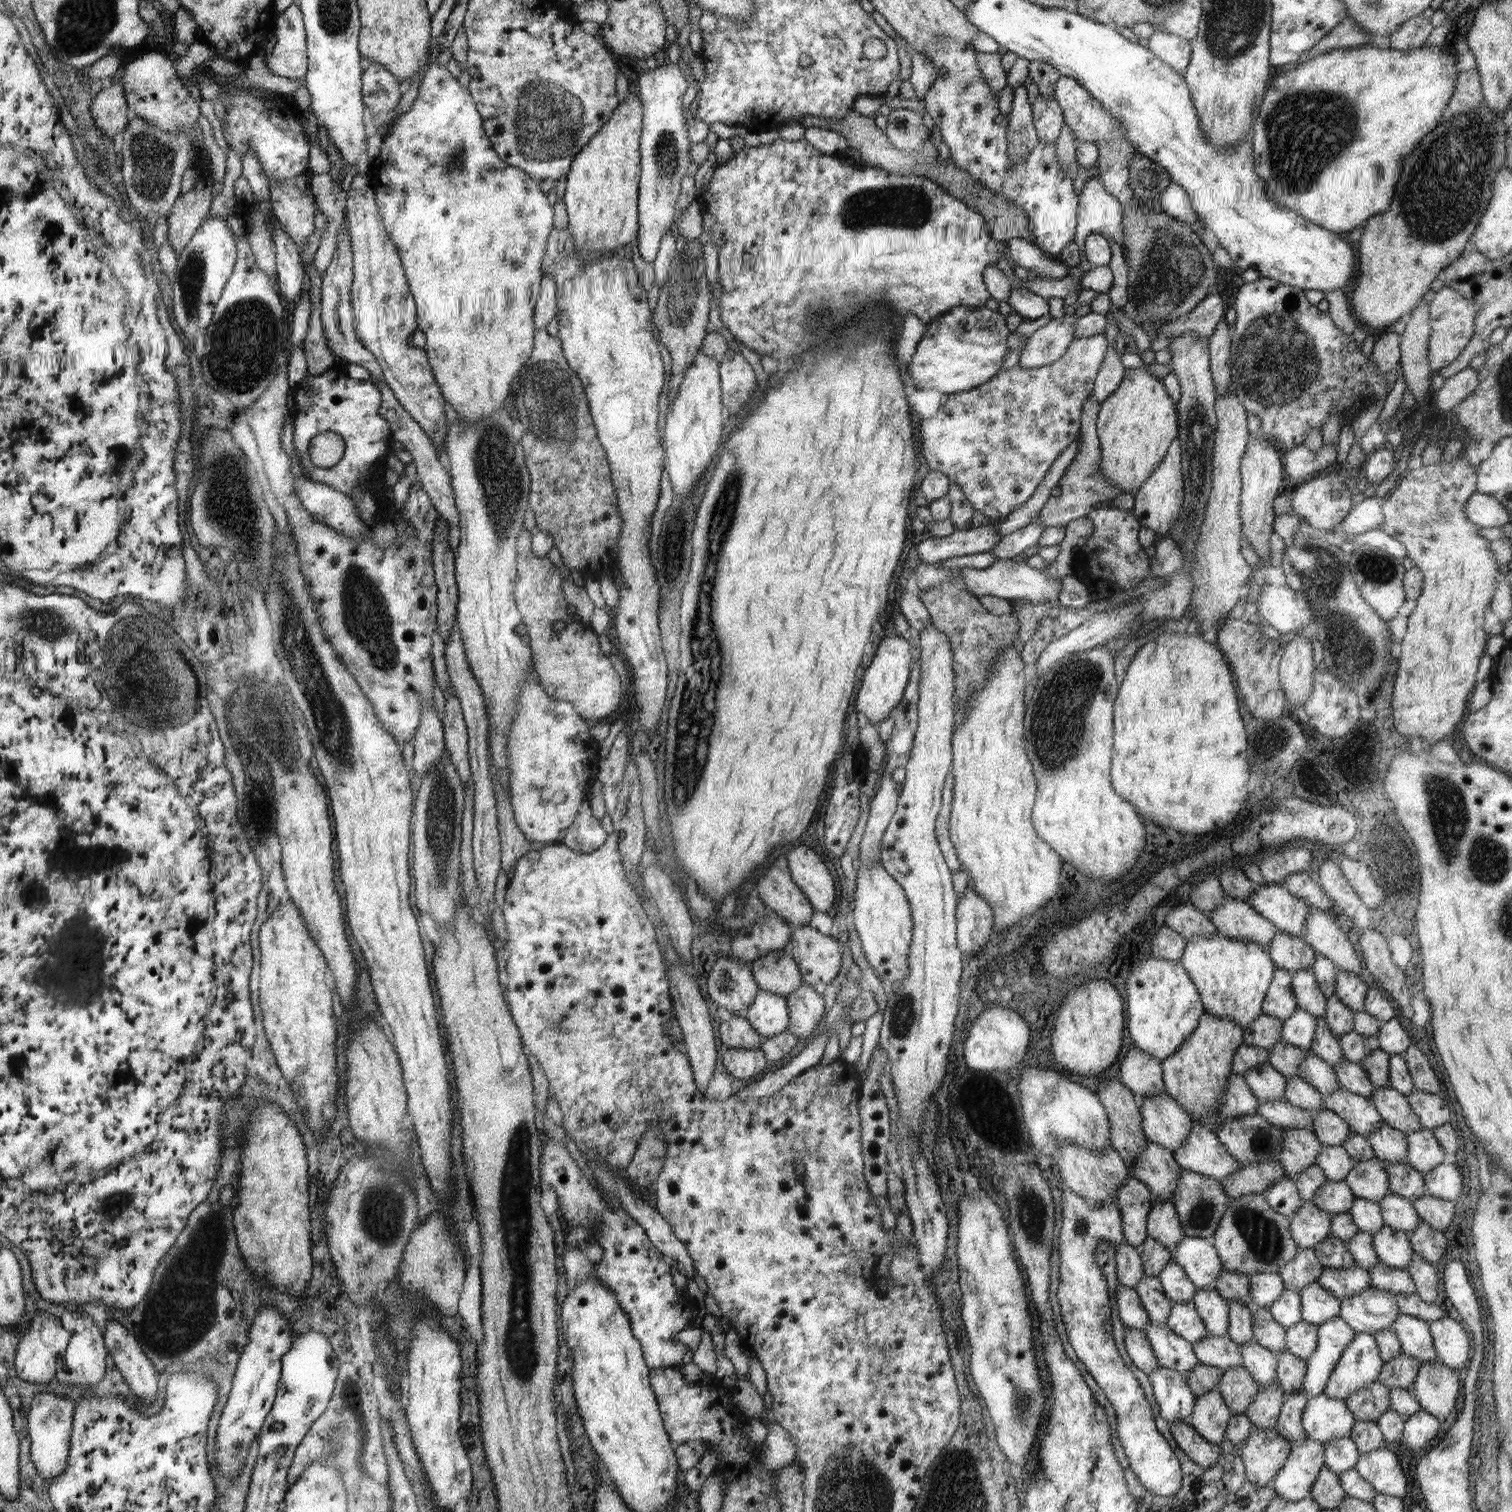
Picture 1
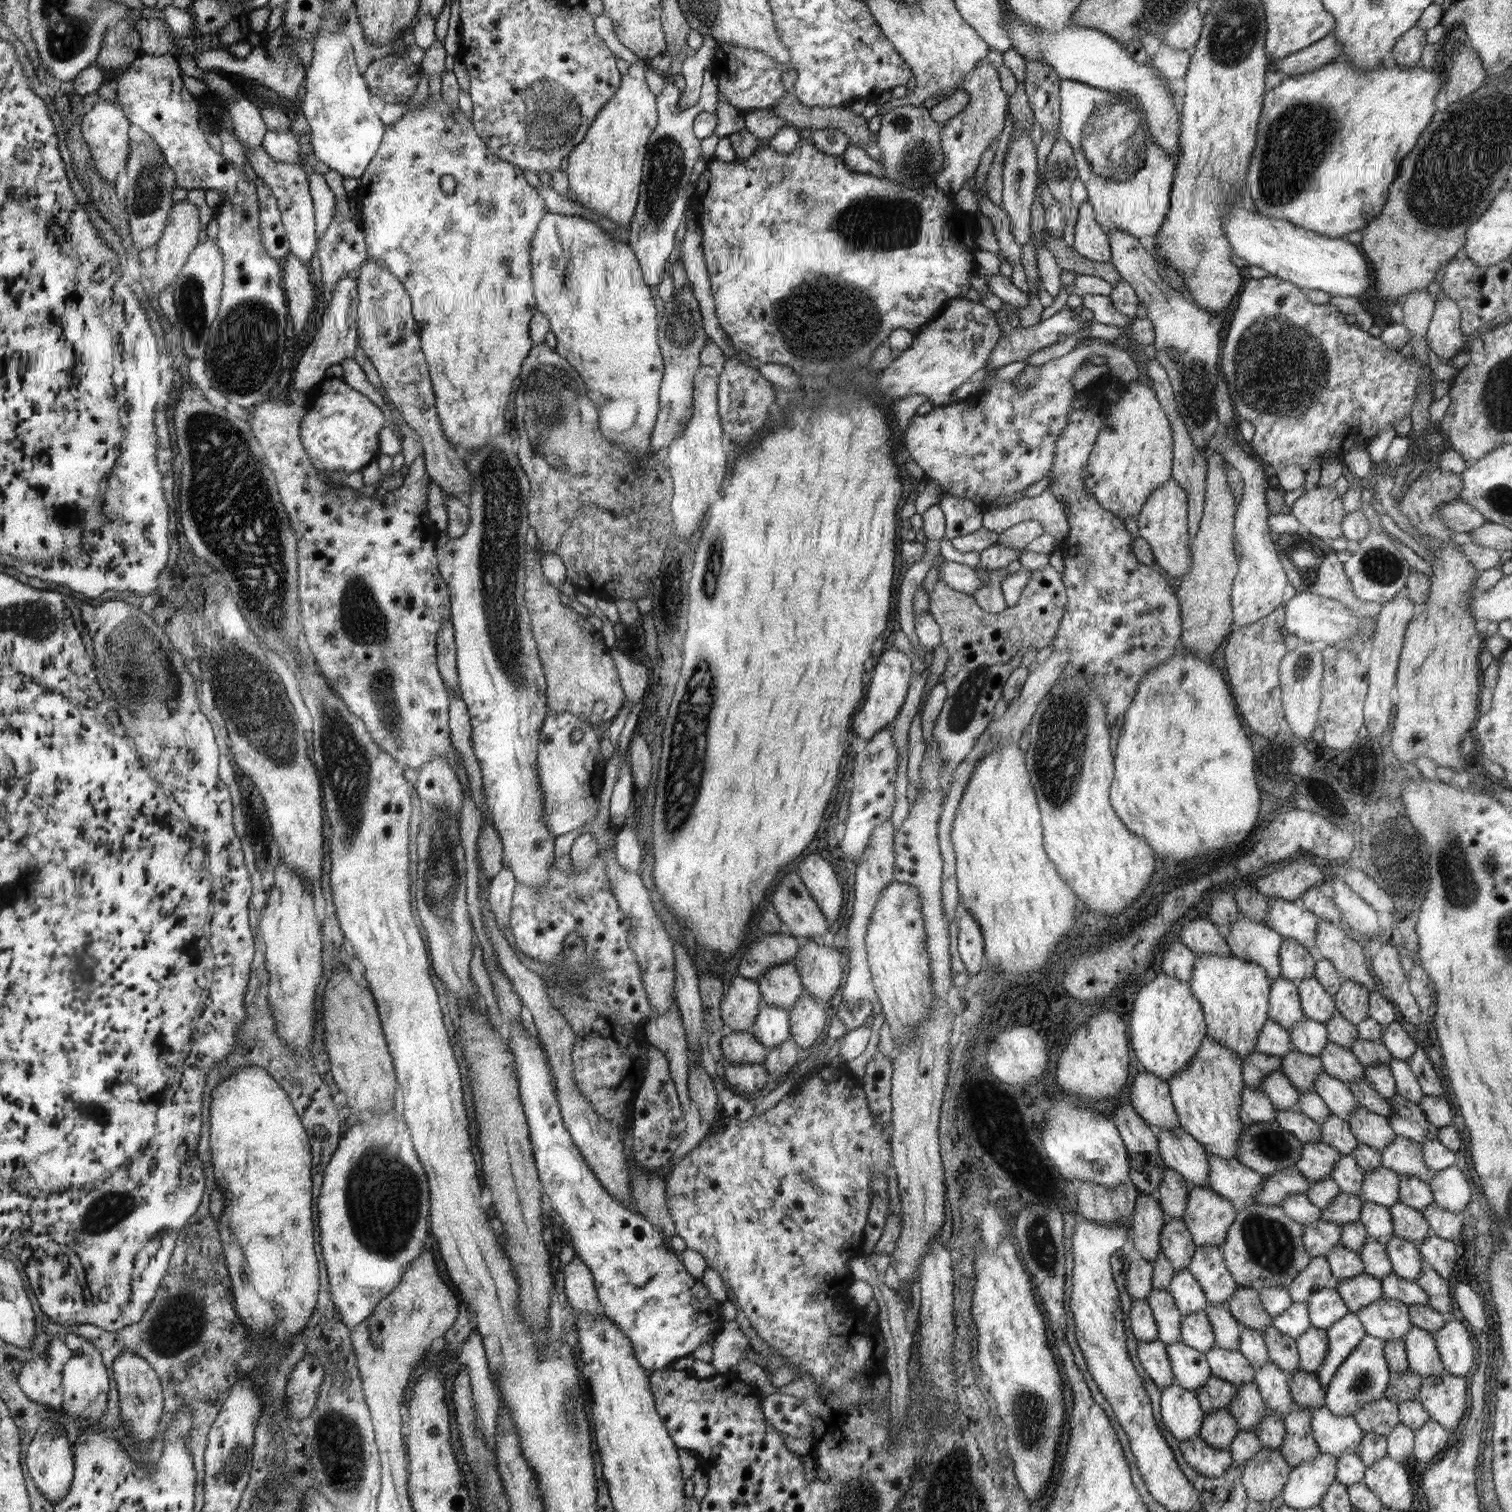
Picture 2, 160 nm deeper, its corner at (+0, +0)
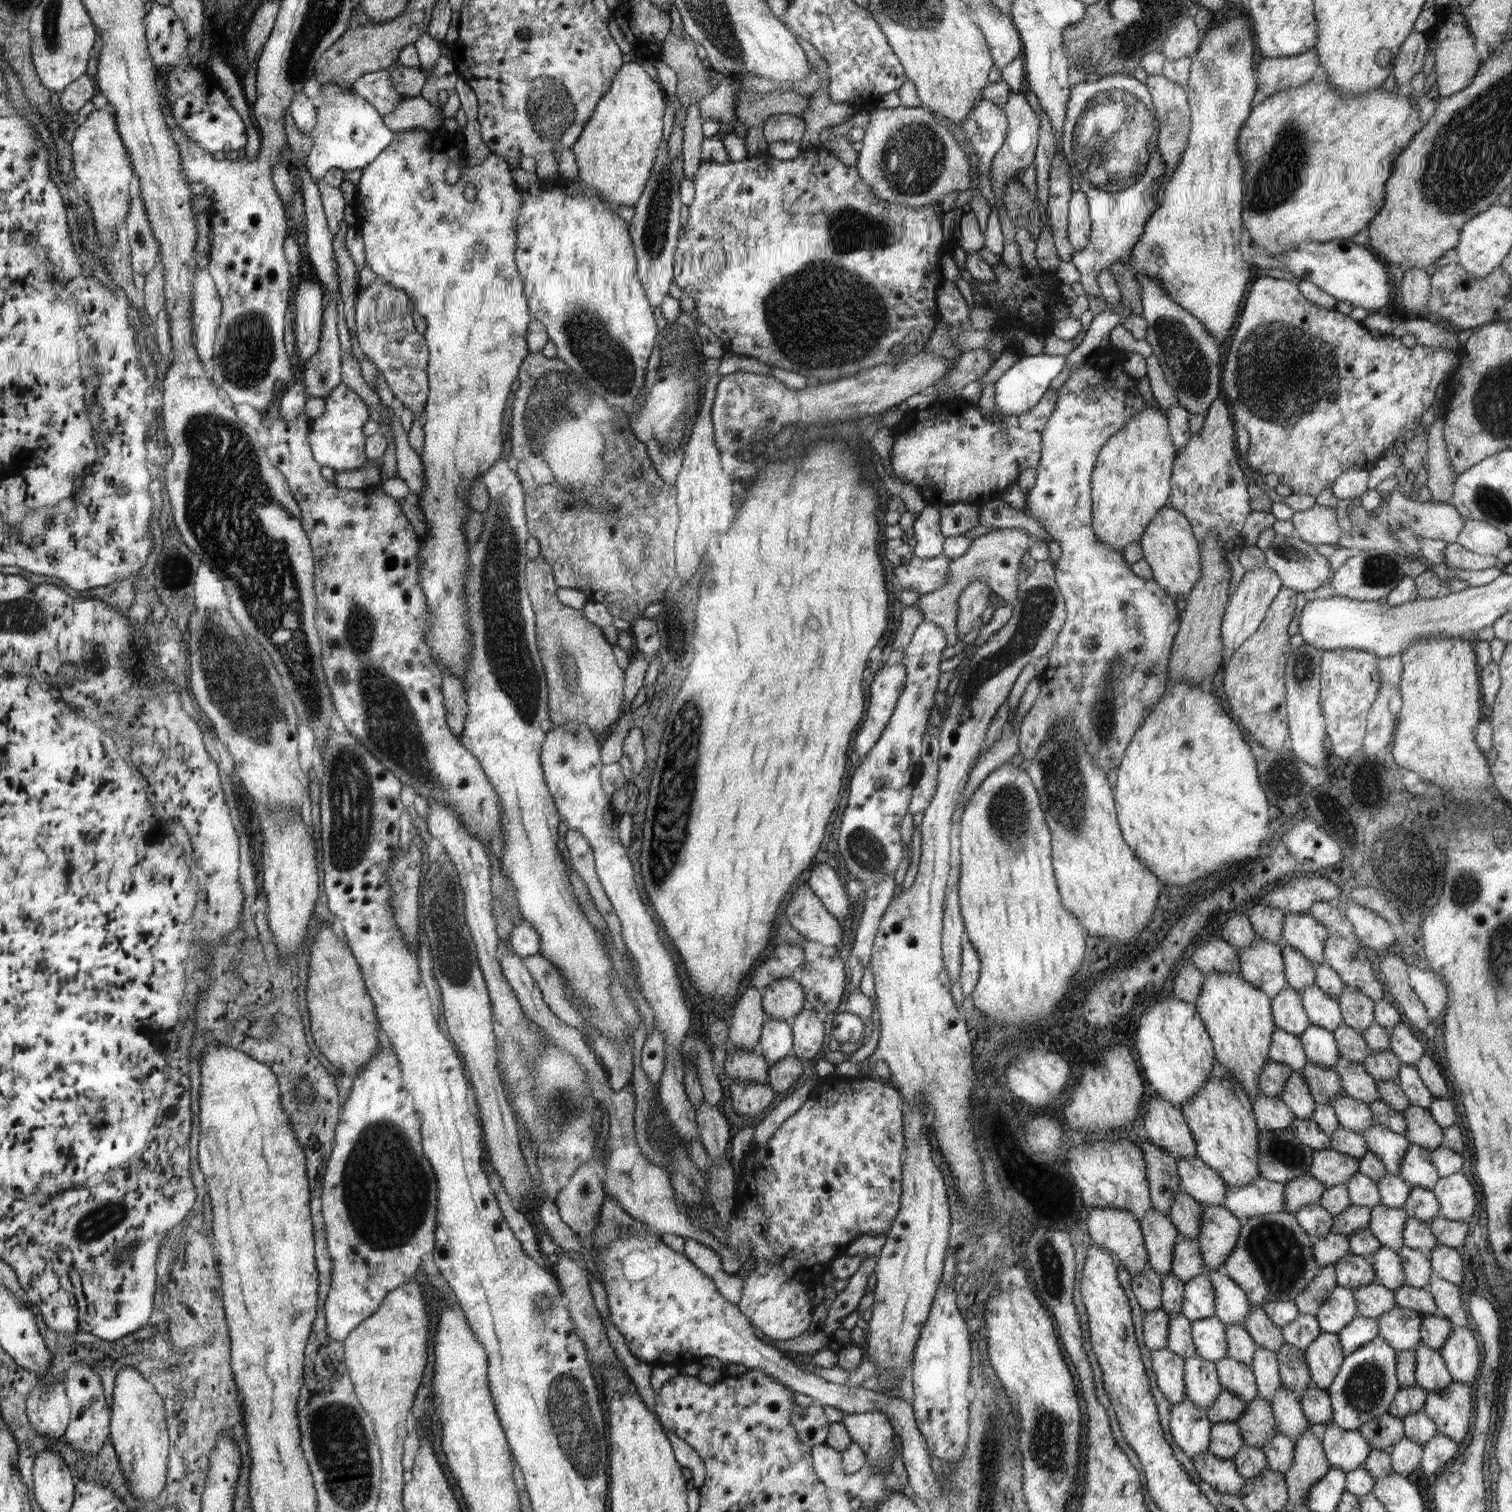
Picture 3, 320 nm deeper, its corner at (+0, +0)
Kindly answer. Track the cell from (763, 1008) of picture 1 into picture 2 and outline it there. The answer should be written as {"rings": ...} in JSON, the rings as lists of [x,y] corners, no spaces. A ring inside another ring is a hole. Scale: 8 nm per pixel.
{"rings":[[[763,1003],[756,1017],[754,1027],[749,1030],[767,1049],[776,1048],[790,1038],[791,1026],[788,1026],[788,1010],[773,1004]]]}

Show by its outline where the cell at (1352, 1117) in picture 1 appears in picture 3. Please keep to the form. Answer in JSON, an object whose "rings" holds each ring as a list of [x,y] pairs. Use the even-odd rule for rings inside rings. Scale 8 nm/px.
{"rings":[[[1375,1121],[1361,1135],[1366,1139],[1368,1150],[1382,1160],[1387,1172],[1398,1175],[1402,1159],[1411,1143],[1404,1134],[1394,1132]]]}

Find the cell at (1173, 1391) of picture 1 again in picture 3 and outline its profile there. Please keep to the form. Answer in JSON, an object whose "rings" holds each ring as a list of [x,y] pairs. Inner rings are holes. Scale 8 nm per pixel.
{"rings":[[[1188,1398],[1172,1405],[1169,1430],[1175,1443],[1192,1459],[1209,1450],[1212,1422],[1207,1411],[1198,1408]]]}

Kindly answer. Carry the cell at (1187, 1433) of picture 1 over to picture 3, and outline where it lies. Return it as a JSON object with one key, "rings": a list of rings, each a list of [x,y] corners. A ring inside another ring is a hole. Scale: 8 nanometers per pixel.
{"rings":[[[1207,1450],[1192,1460],[1200,1478],[1218,1492],[1239,1494],[1245,1485],[1245,1478],[1237,1471],[1233,1459],[1219,1458]]]}

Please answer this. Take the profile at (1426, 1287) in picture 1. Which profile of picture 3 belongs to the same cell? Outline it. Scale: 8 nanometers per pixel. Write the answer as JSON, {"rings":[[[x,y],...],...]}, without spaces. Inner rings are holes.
{"rings":[[[1433,1277],[1428,1289],[1438,1307],[1436,1316],[1446,1318],[1453,1325],[1468,1326],[1470,1318],[1466,1308],[1464,1308],[1462,1294],[1457,1284],[1452,1284],[1439,1277]]]}

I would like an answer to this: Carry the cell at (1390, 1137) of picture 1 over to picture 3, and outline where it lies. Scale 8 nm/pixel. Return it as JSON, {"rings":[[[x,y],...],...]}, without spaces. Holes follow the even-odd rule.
{"rings":[[[1410,1143],[1399,1174],[1411,1187],[1421,1187],[1432,1191],[1440,1175],[1431,1163],[1431,1151]]]}

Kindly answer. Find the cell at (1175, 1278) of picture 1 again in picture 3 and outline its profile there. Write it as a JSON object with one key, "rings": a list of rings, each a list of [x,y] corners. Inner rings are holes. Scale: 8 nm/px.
{"rings":[[[1202,1273],[1184,1284],[1181,1313],[1191,1321],[1215,1316],[1215,1288],[1209,1276]]]}

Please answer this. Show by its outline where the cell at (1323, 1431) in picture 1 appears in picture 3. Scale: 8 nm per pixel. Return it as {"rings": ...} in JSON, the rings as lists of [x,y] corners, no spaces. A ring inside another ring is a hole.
{"rings":[[[1334,1422],[1324,1426],[1326,1430],[1321,1445],[1331,1466],[1335,1466],[1345,1473],[1362,1468],[1371,1451],[1366,1438],[1362,1437],[1358,1431],[1346,1431],[1334,1424]]]}

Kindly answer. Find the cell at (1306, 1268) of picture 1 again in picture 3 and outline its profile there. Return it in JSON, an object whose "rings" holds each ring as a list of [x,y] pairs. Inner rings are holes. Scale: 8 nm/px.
{"rings":[[[1329,1264],[1319,1267],[1319,1275],[1294,1300],[1299,1314],[1316,1315],[1317,1308],[1328,1300],[1331,1290],[1336,1288],[1335,1266]]]}

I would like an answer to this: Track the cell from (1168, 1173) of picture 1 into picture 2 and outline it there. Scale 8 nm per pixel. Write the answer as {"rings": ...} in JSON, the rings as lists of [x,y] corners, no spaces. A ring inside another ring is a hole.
{"rings":[[[1167,1168],[1162,1183],[1156,1191],[1156,1199],[1162,1207],[1165,1220],[1182,1219],[1187,1207],[1189,1183],[1175,1170]]]}

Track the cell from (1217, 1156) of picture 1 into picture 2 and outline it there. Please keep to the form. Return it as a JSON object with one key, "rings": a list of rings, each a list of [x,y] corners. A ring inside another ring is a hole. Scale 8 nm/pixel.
{"rings":[[[1209,1156],[1208,1187],[1229,1200],[1234,1206],[1248,1208],[1257,1203],[1256,1195],[1262,1191],[1263,1176],[1244,1166],[1239,1160],[1224,1160]]]}

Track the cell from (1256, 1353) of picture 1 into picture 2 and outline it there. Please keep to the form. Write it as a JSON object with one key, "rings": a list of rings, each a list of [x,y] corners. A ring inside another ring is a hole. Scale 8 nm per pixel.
{"rings":[[[1268,1360],[1268,1363],[1266,1363],[1264,1367],[1260,1367],[1258,1371],[1254,1371],[1253,1381],[1257,1385],[1262,1399],[1264,1400],[1268,1408],[1274,1410],[1275,1412],[1278,1412],[1283,1420],[1292,1412],[1292,1409],[1295,1408],[1294,1403],[1290,1408],[1292,1398],[1288,1387],[1288,1379],[1289,1374],[1278,1369],[1278,1367],[1276,1367],[1276,1364],[1272,1363],[1272,1361],[1270,1360]]]}

